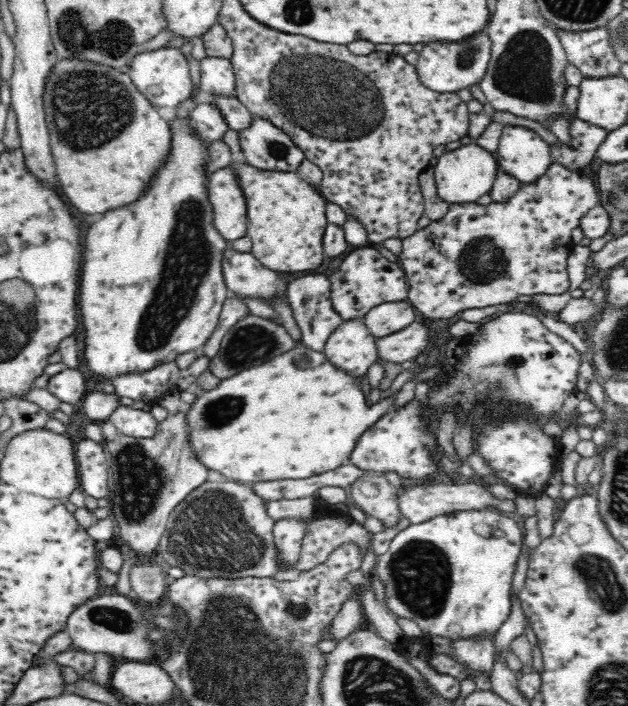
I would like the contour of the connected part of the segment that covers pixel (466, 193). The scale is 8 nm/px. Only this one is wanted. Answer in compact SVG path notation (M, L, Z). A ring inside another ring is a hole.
M476 142L465 145L456 144L442 149L435 157L433 165L438 195L447 203L476 202L480 196L490 193L500 171L495 153Z

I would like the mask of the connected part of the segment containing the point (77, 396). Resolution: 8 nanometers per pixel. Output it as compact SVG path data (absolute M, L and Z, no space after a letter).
M66 369L55 374L47 387L61 402L77 405L86 397L86 378L78 369Z

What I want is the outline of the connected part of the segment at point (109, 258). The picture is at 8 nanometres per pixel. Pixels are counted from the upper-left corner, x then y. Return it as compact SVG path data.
M176 116L167 123L171 130L170 148L163 163L156 169L156 174L152 176L148 188L142 192L142 196L138 196L138 200L134 200L134 204L130 202L130 204L120 206L116 210L104 212L102 218L88 228L86 246L82 248L84 263L80 273L82 279L80 279L79 284L78 305L80 305L82 324L84 324L84 332L86 332L85 360L96 374L106 376L106 378L115 377L120 373L151 369L156 365L174 361L182 353L201 351L211 334L216 330L218 322L220 322L222 306L231 295L226 286L226 281L224 281L224 271L222 271L224 252L226 252L226 248L230 247L230 242L214 225L214 207L212 207L210 193L208 193L209 179L211 178L211 175L208 174L208 162L210 162L208 146L210 142L202 139L194 131L194 127L190 125L189 117L180 118L180 116Z

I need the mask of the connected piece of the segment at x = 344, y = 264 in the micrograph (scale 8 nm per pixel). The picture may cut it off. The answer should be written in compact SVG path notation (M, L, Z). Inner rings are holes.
M382 245L362 246L345 252L338 270L331 274L330 302L332 310L344 321L364 316L380 304L404 301L407 297L408 283L399 259L386 256Z

